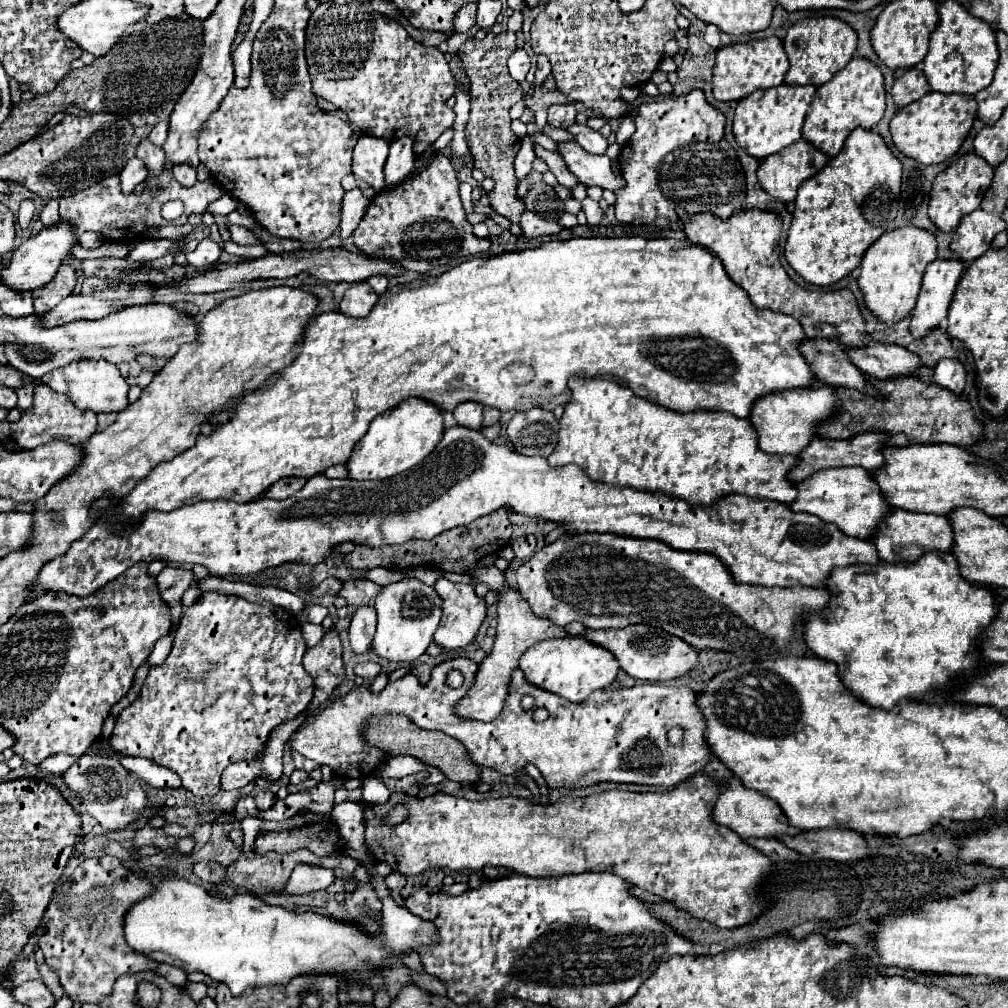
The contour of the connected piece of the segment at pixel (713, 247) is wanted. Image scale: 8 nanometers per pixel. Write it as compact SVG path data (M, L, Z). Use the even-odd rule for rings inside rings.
M756 208L740 210L734 212L728 222L722 222L720 218L708 212L696 216L688 216L682 212L680 216L684 220L684 232L688 240L716 254L722 260L728 276L748 292L756 308L772 308L774 312L794 316L802 324L808 338L812 336L816 338L818 324L832 324L838 328L840 334L838 338L846 346L864 344L864 340L868 338L864 332L866 320L858 308L854 294L848 288L836 292L826 292L826 290L812 292L798 286L794 280L790 280L790 276L782 268L780 252L774 250L782 230L782 218L776 212L764 212Z

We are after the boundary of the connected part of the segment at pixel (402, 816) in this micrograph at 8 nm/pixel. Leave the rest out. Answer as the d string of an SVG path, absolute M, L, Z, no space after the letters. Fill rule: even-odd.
M396 804L386 816L384 816L384 822L388 826L394 826L394 824L400 824L402 820L406 820L406 814L408 814L408 808L404 804Z

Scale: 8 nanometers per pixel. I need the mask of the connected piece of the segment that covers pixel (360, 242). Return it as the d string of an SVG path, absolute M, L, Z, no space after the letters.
M442 152L424 170L376 194L352 238L360 252L398 260L406 270L416 272L454 266L468 256L490 250L490 240L474 236L472 224L466 220L460 200L460 180Z

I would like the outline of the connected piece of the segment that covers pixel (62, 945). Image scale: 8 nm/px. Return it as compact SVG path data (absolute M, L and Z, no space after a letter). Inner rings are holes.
M90 858L78 864L72 876L52 894L42 918L46 934L38 944L46 964L58 974L64 992L74 1002L100 1004L112 994L112 984L118 976L158 968L158 962L128 948L124 938L124 918L128 910L154 890L146 878L138 878L130 868L118 866L114 870L102 870L98 858Z

